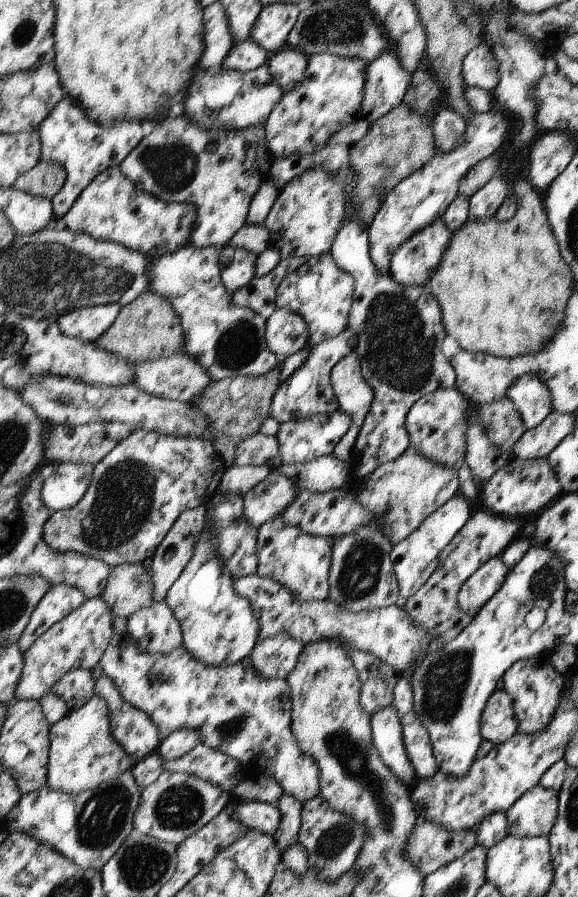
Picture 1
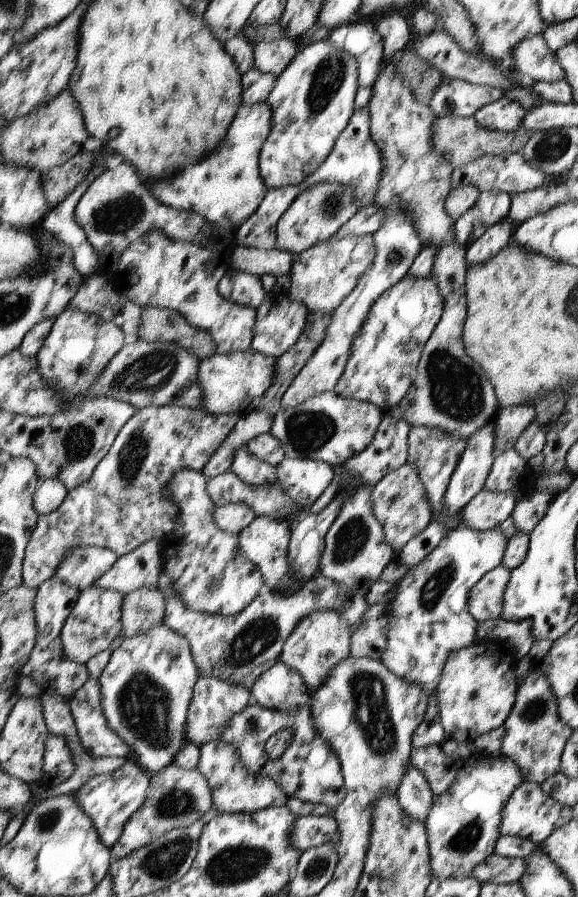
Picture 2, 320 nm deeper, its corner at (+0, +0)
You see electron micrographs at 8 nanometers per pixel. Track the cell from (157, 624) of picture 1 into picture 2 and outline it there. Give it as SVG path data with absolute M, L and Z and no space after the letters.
M165 625L148 630L146 634L138 634L134 638L124 637L120 647L112 652L110 662L100 676L103 708L109 726L122 734L122 738L131 747L133 761L140 764L142 770L151 777L173 763L187 740L189 707L192 705L193 690L199 677L200 670L194 663L189 640Z

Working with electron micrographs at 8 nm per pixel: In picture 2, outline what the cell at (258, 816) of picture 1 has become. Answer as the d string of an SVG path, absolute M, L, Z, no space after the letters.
M309 815L297 818L288 840L290 840L292 848L303 853L311 847L322 846L334 839L338 840L339 835L338 822L332 815Z

